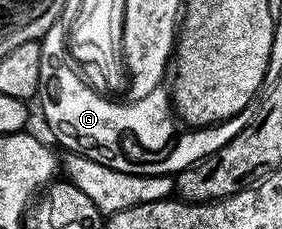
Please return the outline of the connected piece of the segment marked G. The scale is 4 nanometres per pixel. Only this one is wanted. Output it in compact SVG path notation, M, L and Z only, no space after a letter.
M60 18L57 22L53 22L53 26L49 26L41 41L41 82L37 105L39 104L40 110L43 111L43 120L47 123L48 130L59 139L60 149L68 148L66 150L68 153L84 156L93 162L101 162L101 166L109 166L125 174L171 176L183 172L192 164L204 160L209 154L221 150L221 146L237 138L237 134L241 134L241 130L245 130L245 126L253 122L253 114L256 110L254 103L245 106L245 110L241 110L233 118L222 120L220 124L211 124L207 128L187 127L177 119L168 93L162 87L155 88L153 94L140 100L120 102L118 99L108 98L102 91L94 92L75 73L74 67L76 68L76 65L69 59L69 24L66 19Z

